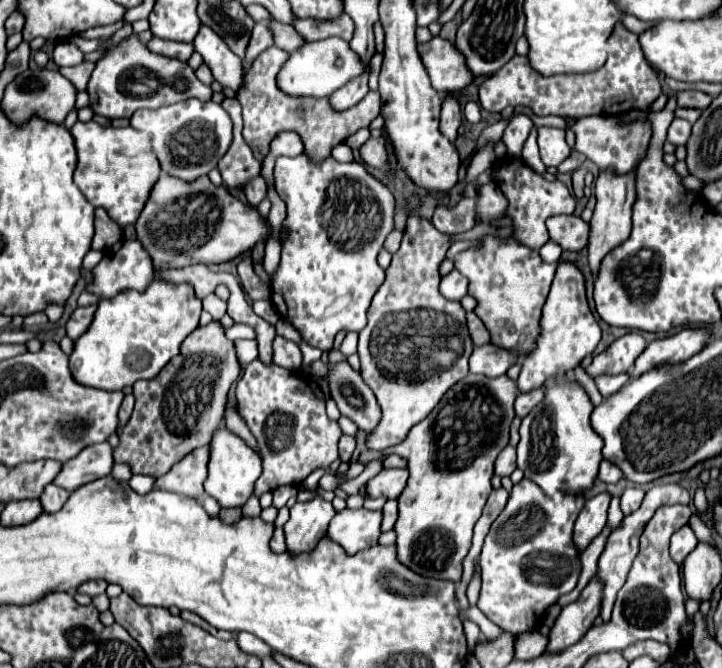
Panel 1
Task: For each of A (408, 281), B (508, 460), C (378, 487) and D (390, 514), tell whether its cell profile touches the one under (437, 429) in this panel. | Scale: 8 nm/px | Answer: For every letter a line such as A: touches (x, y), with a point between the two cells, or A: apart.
A: touches (421, 419)
B: touches (496, 457)
C: touches (406, 482)
D: touches (397, 513)

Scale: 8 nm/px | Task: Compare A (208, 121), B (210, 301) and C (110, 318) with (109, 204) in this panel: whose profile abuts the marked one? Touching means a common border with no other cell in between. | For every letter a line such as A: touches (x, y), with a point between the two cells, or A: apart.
A: touches (151, 145)
B: apart
C: apart

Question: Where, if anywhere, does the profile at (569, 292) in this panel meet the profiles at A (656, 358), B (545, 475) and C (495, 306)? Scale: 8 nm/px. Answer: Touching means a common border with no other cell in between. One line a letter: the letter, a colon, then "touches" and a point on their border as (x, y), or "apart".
A: apart
B: touches (557, 374)
C: touches (541, 312)

